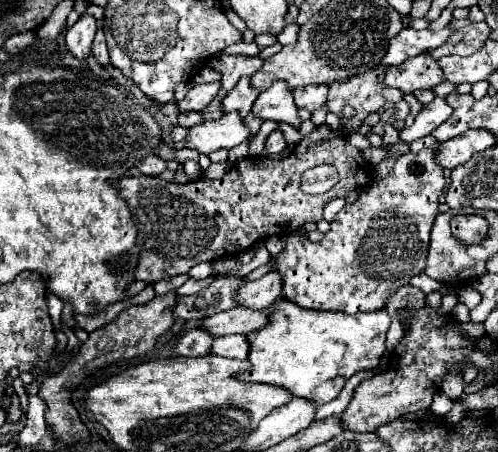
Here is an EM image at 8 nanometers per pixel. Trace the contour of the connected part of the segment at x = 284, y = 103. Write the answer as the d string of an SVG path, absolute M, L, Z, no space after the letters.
M283 80L275 82L271 88L263 90L257 100L253 102L251 110L257 118L261 120L277 120L277 122L287 122L295 128L301 126L301 118L297 114L297 106L293 102L291 90Z

